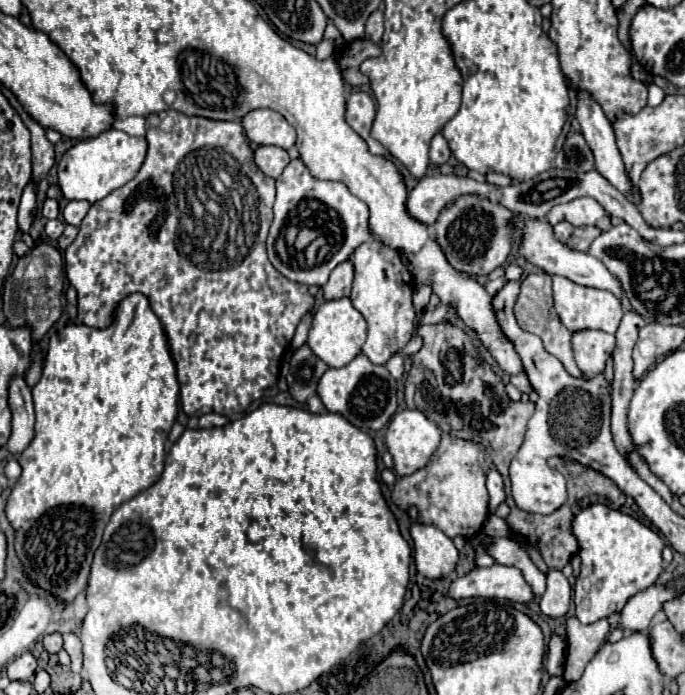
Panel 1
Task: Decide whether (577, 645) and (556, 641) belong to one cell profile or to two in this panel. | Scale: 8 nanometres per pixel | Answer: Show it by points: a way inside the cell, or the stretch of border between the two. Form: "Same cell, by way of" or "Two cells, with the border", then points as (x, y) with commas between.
Two cells, with the border (563, 675), (563, 672), (565, 671), (567, 650), (567, 642), (565, 637)

